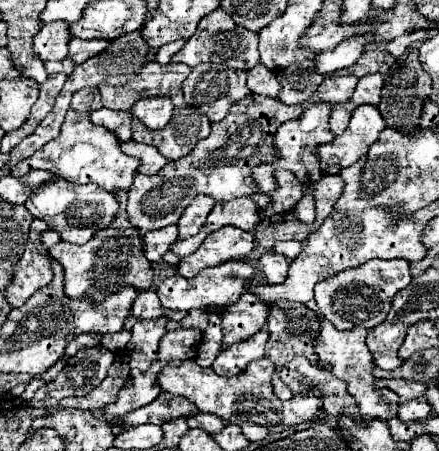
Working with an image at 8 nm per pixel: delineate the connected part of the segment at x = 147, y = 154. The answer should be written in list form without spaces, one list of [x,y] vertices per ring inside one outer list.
[[[129,140],[129,142],[123,142],[121,144],[121,150],[129,156],[135,156],[141,160],[141,166],[139,166],[139,172],[141,174],[147,174],[147,176],[153,176],[157,174],[169,160],[159,154],[159,150],[147,146],[147,144],[139,144],[135,140]]]

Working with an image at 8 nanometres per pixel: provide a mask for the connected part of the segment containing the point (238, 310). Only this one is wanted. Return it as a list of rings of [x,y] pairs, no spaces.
[[[245,292],[239,302],[227,306],[221,316],[223,324],[223,346],[231,346],[235,342],[243,342],[251,338],[255,332],[263,330],[269,316],[269,306],[253,298],[251,292]]]

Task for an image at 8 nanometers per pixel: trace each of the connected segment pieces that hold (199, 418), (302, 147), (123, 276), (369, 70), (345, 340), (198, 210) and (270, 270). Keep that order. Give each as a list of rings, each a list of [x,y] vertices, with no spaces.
[[[199,412],[199,414],[191,416],[191,418],[187,418],[187,426],[189,428],[201,428],[201,430],[205,430],[209,434],[215,434],[215,432],[219,432],[225,426],[225,422],[221,418],[217,418],[215,414]]]
[[[313,104],[311,108],[307,108],[299,118],[289,120],[287,124],[281,124],[279,130],[275,132],[275,158],[271,162],[263,162],[259,166],[253,168],[251,178],[255,180],[255,186],[261,194],[271,194],[277,184],[275,184],[275,176],[273,172],[277,170],[291,170],[299,182],[303,184],[303,198],[297,202],[297,206],[293,210],[289,210],[291,216],[299,218],[299,222],[309,222],[313,224],[317,212],[315,212],[315,200],[313,200],[313,188],[315,184],[321,180],[321,160],[315,156],[317,148],[331,142],[335,136],[329,132],[329,114],[331,114],[331,106],[329,104]]]
[[[117,192],[115,198],[121,202],[119,216],[115,216],[113,226],[107,230],[99,230],[87,244],[67,244],[57,242],[49,252],[65,270],[65,296],[71,300],[103,300],[103,296],[111,296],[119,292],[119,288],[131,284],[137,292],[149,290],[153,284],[153,268],[149,260],[143,256],[141,248],[141,232],[133,228],[125,214],[127,192]]]
[[[367,48],[367,52],[363,52],[363,56],[359,56],[359,60],[351,66],[351,68],[345,68],[345,70],[339,70],[335,72],[337,76],[343,76],[343,74],[353,74],[357,78],[361,76],[367,76],[367,74],[387,74],[393,64],[395,64],[395,56],[391,56],[389,52],[381,50],[381,48]]]
[[[319,316],[319,336],[315,338],[315,354],[319,356],[319,360],[323,360],[323,366],[329,368],[329,372],[333,376],[339,376],[345,384],[347,384],[347,392],[355,398],[355,402],[359,404],[359,412],[363,412],[363,418],[381,418],[381,420],[391,420],[391,416],[397,416],[397,408],[399,408],[399,396],[389,390],[389,388],[377,388],[379,378],[373,376],[375,360],[369,352],[369,348],[365,346],[365,336],[367,330],[365,328],[353,328],[347,332],[341,332],[337,328],[333,328],[333,324],[325,318]]]
[[[197,196],[187,210],[181,214],[177,226],[179,226],[179,238],[189,238],[199,232],[199,228],[205,224],[207,214],[215,206],[215,200],[209,196]]]
[[[265,252],[261,258],[259,258],[259,270],[267,276],[267,282],[271,284],[279,284],[287,278],[287,258],[279,252]]]

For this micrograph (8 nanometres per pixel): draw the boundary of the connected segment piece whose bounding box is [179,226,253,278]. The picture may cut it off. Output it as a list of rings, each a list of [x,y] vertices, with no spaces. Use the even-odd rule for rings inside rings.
[[[223,226],[205,238],[205,242],[179,262],[179,274],[185,278],[197,276],[201,270],[219,266],[227,260],[243,260],[253,250],[253,234],[235,226]]]

